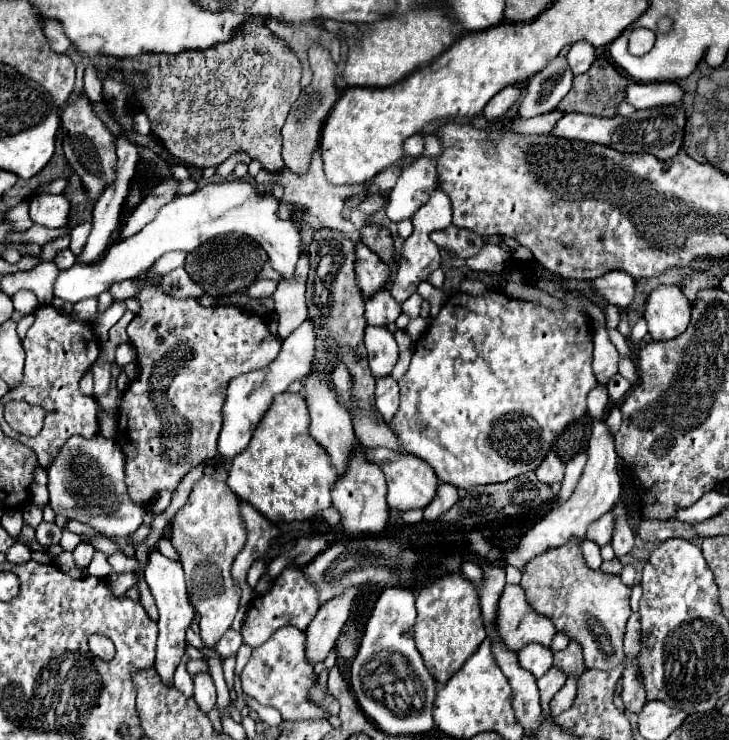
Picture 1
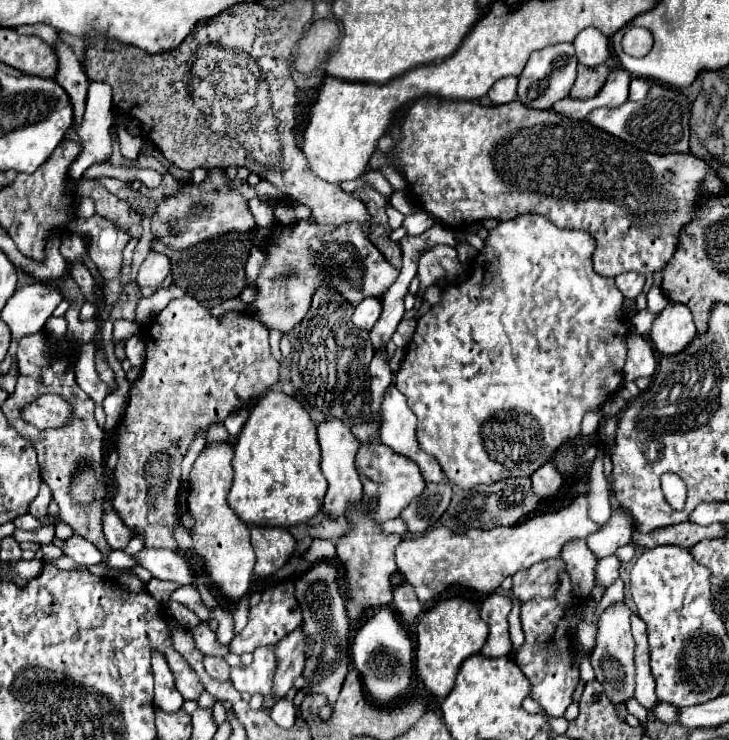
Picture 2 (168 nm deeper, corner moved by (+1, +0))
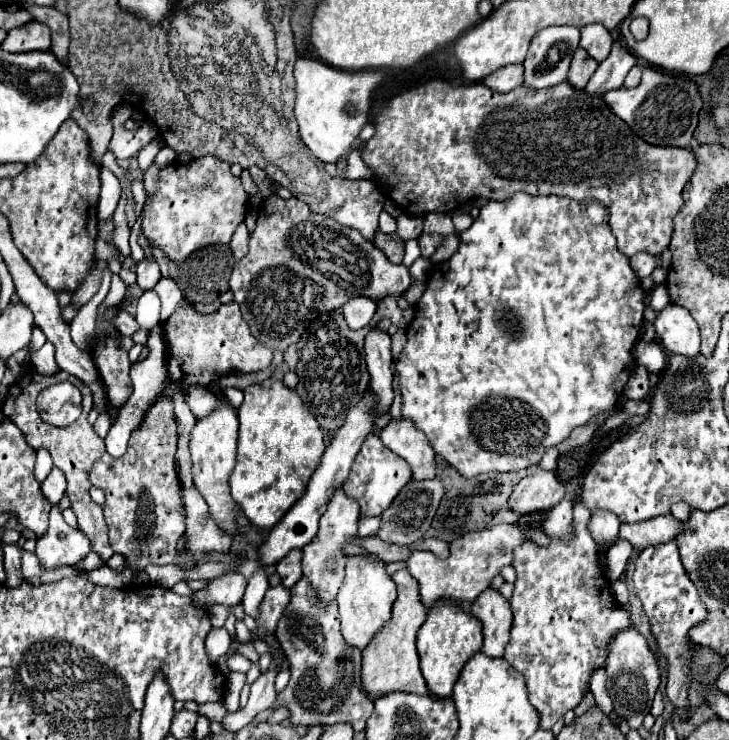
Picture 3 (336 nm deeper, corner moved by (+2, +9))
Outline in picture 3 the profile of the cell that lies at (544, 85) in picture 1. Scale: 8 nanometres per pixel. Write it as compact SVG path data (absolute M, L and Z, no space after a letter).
M549 26L543 28L535 38L531 40L527 58L525 58L525 86L541 90L551 88L567 80L567 70L573 58L573 52L579 48L579 30L573 26Z

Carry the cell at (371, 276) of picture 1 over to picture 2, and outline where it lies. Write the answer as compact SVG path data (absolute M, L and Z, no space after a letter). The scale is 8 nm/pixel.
M310 219L288 225L274 223L268 233L268 245L262 249L266 261L256 281L246 277L246 287L256 291L256 299L244 309L244 315L288 335L300 325L310 309L312 295L324 283L338 291L350 305L358 305L366 297L382 297L398 279L398 269L386 263L384 255L370 243L364 229L350 223L322 233Z

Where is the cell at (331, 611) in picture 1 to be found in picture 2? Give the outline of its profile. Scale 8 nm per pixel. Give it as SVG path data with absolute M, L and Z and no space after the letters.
M302 629L292 631L290 635L286 635L286 639L276 643L278 667L276 667L274 683L272 683L272 693L274 693L272 697L276 701L282 699L292 687L292 681L302 675L302 667L306 663L302 647L306 647L306 637L302 635Z

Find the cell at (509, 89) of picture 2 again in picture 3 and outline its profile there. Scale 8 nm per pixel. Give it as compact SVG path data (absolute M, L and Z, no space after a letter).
M511 64L501 70L495 70L483 80L485 86L489 86L495 92L511 92L513 88L523 84L523 66L521 64Z

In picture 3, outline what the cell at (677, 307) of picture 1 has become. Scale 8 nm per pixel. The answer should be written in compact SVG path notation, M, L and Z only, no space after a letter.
M669 304L653 322L655 332L667 352L695 356L699 354L699 328L687 308Z

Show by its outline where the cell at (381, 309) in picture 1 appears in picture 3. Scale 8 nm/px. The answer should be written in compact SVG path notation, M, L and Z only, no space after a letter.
M353 298L343 306L343 316L345 322L349 324L349 328L359 330L369 326L371 318L375 316L377 310L377 302L371 298Z

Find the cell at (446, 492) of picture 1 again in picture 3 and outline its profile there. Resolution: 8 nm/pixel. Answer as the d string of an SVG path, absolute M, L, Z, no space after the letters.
M433 478L433 480L425 480L425 482L409 482L401 494L393 500L393 504L381 514L381 520L383 520L383 526L381 530L377 532L381 536L383 542L393 542L393 544L401 544L401 546L409 546L409 544L415 544L431 526L431 520L439 508L439 502L443 498L443 482L439 478Z

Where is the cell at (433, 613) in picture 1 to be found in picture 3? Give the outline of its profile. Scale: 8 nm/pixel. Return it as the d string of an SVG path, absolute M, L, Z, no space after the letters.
M439 604L429 610L427 620L423 622L417 634L417 652L421 658L421 672L425 676L425 682L431 694L441 698L451 696L453 684L461 668L465 666L467 658L481 650L481 644L483 644L481 630L483 626L479 624L479 620L473 614L465 612L461 606Z

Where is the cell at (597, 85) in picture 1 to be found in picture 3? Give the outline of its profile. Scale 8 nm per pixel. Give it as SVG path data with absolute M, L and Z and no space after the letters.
M579 48L579 50L573 54L567 82L569 82L573 88L577 88L577 90L585 88L585 84L589 82L589 78L591 78L593 72L597 70L597 66L599 66L599 64L597 64L593 58L589 58L589 54L587 54L583 48Z

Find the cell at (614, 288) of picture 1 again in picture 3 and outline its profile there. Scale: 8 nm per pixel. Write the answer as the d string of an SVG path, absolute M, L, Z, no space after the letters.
M635 254L635 256L631 256L629 264L631 264L633 272L637 274L637 278L639 278L639 280L645 280L645 278L649 278L651 272L655 270L657 258L655 258L655 256L649 256L649 254Z

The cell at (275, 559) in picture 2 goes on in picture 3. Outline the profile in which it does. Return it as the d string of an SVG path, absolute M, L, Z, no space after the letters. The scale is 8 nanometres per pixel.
M291 550L285 558L275 564L275 570L279 572L285 588L291 588L301 578L301 556L301 550Z

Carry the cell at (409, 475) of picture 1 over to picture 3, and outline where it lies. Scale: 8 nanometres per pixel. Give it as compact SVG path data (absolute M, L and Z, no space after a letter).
M371 434L353 460L351 474L345 480L345 492L357 498L361 516L381 516L385 508L389 508L389 502L393 502L393 498L403 490L403 486L411 482L411 478L413 472L409 470L409 464L403 458L397 458L397 454L393 454L377 434Z

